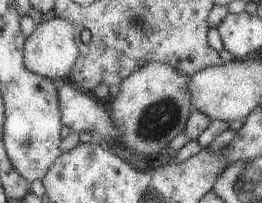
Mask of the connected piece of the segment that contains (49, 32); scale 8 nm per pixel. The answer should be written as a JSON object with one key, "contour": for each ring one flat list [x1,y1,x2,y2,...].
{"contour":[[62,17,44,21,37,25,36,30,28,36,26,61,32,72,57,82,68,81,80,58,77,26,71,20]]}

